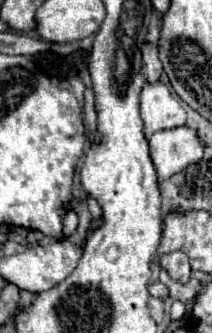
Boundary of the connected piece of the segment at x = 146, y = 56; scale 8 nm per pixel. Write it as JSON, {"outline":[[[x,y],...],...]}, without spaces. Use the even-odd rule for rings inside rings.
{"outline":[[[149,42],[143,44],[143,66],[141,66],[141,72],[143,72],[143,76],[149,82],[159,80],[159,76],[161,76],[163,66],[161,66],[161,60],[157,56],[157,46],[155,44],[149,44]]]}

